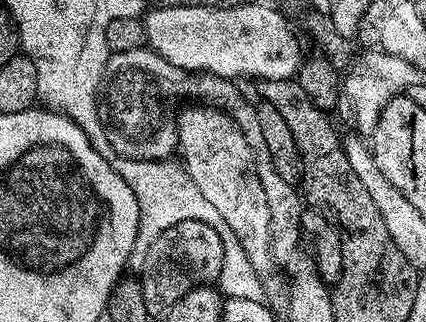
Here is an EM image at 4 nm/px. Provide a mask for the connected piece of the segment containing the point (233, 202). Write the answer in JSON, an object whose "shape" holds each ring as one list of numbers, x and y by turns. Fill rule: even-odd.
{"shape":[[215,106,192,107,196,108,188,108,181,116,175,117,178,150,184,154,182,163,198,185,198,190,202,190,218,214,222,214,222,222,226,222,238,238,250,266,263,278,267,303,276,306,285,295,286,284,276,273,278,260,272,255,270,208,266,206,266,194,256,173,256,153,227,112]]}

